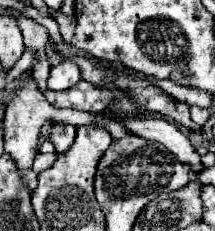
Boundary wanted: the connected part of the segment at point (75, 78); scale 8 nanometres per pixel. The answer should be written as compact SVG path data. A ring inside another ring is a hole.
M62 60L60 64L52 66L50 70L50 78L48 78L48 88L52 90L66 90L74 84L78 84L82 80L80 68L74 60Z

